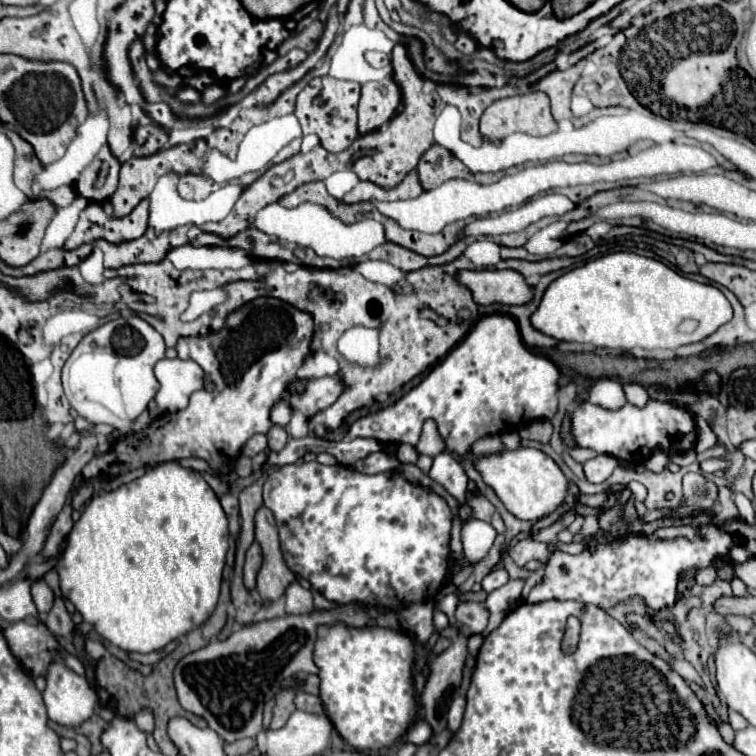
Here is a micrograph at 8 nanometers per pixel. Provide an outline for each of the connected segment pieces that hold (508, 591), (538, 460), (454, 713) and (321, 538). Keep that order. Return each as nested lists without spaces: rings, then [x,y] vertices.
[[[509,580],[505,586],[493,590],[487,600],[485,600],[485,608],[489,610],[489,624],[485,628],[485,636],[491,634],[499,624],[501,620],[505,618],[505,610],[511,602],[519,600],[521,598],[521,590],[525,586],[525,580]]]
[[[521,446],[519,450],[505,450],[503,454],[493,454],[487,458],[473,458],[471,454],[469,458],[481,472],[483,480],[497,492],[505,508],[519,520],[537,522],[541,518],[547,518],[569,498],[567,476],[547,454],[543,454],[537,448]]]
[[[457,696],[449,708],[449,728],[451,728],[451,734],[455,734],[461,726],[461,720],[463,720],[463,712],[465,712],[465,698],[463,696]]]
[[[287,464],[277,472],[269,472],[263,488],[263,504],[275,514],[287,566],[297,576],[307,578],[329,602],[347,604],[375,600],[383,608],[397,608],[405,600],[405,588],[407,604],[411,604],[433,600],[445,582],[455,514],[439,494],[411,484],[401,472],[367,476],[339,464]]]

